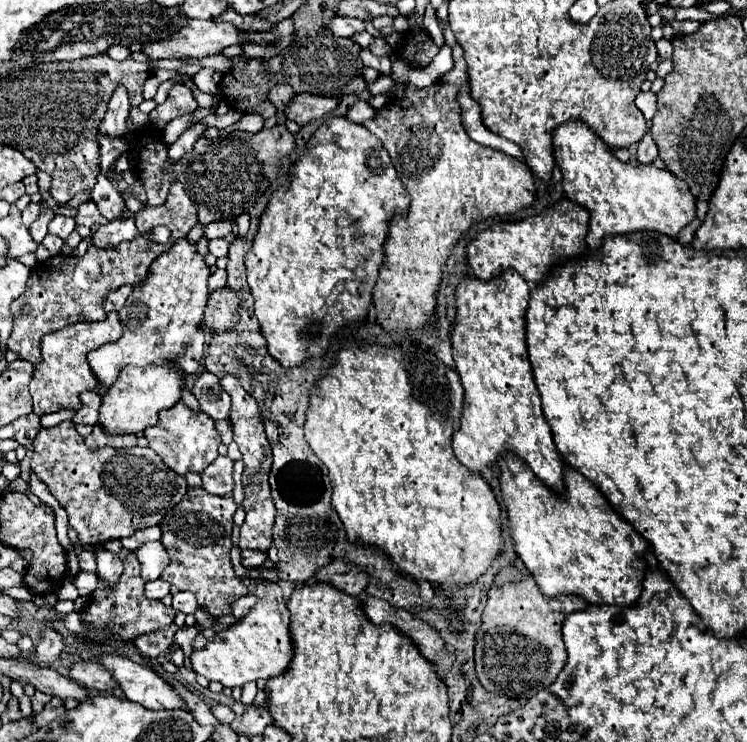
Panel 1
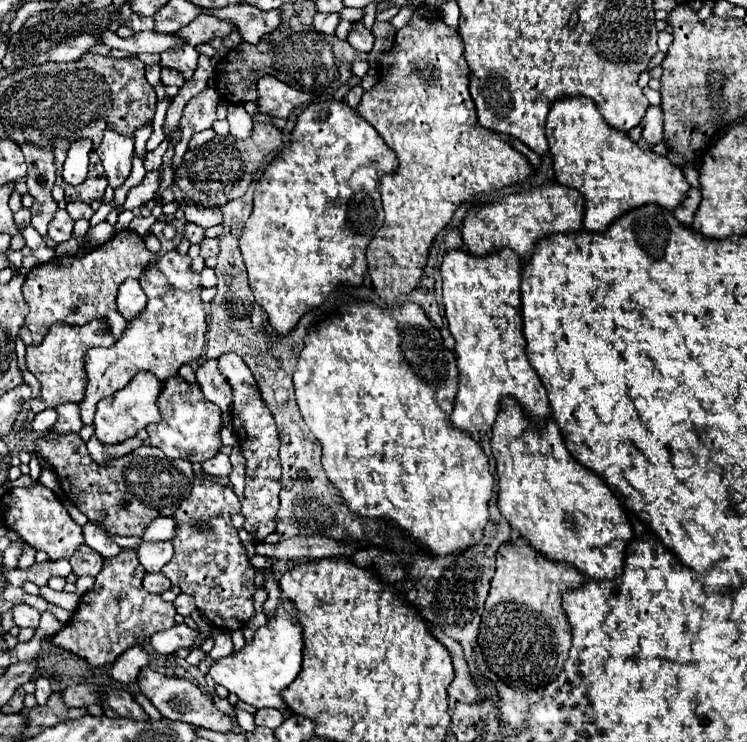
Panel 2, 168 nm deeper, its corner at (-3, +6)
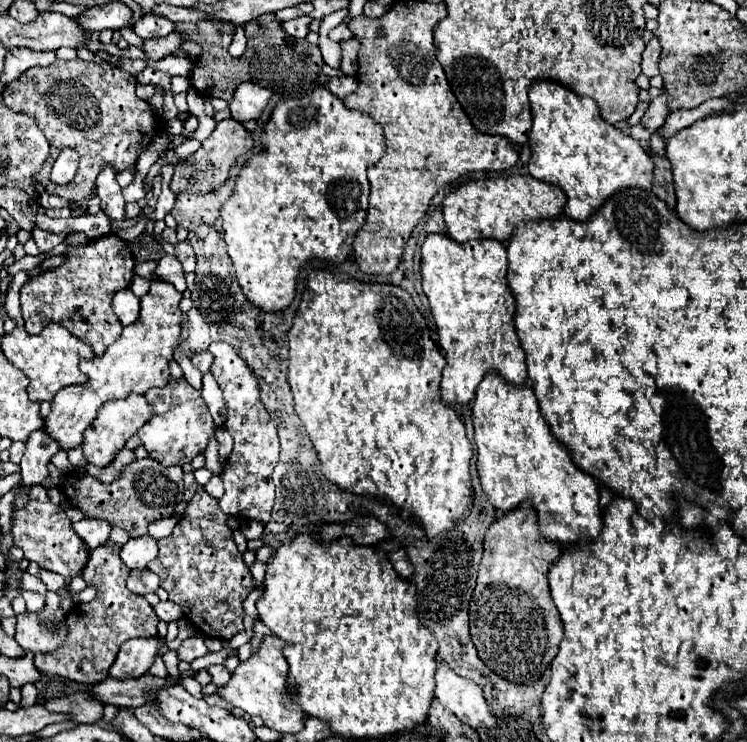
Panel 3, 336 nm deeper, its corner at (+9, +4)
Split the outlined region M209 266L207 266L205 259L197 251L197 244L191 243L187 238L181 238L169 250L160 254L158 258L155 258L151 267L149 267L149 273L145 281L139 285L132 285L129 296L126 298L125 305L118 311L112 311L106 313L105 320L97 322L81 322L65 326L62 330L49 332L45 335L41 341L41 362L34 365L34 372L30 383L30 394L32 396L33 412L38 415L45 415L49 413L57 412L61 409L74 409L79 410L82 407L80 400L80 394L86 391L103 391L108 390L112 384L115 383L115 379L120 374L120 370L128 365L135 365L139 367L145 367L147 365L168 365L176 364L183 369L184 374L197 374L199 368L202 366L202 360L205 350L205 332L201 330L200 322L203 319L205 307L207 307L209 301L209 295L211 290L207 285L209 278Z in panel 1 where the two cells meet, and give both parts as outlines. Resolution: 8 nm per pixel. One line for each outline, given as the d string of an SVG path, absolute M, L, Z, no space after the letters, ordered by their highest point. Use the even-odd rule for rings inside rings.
M181 238L169 250L160 254L158 258L155 258L151 267L149 267L149 273L147 274L147 278L145 281L140 283L139 285L132 285L132 289L130 291L129 296L126 298L125 305L118 310L119 318L121 319L121 327L123 327L123 335L121 338L117 339L116 342L107 343L104 346L100 346L95 350L89 352L87 360L89 361L89 366L91 366L91 370L93 370L94 374L96 374L97 379L100 382L100 390L105 392L108 390L112 384L115 383L115 379L120 374L120 370L123 367L128 365L135 365L139 367L145 367L147 365L168 365L168 364L176 364L183 369L184 374L197 374L199 372L199 368L202 366L202 360L204 357L205 350L205 332L201 330L200 322L203 319L203 314L205 307L207 307L209 301L209 295L211 290L209 290L209 286L207 285L207 280L209 278L209 266L207 266L205 259L201 254L197 251L197 244L191 243L187 238Z
M118 311L106 313L105 320L81 322L65 326L62 330L49 332L41 341L41 362L34 365L30 383L33 412L45 415L61 409L79 410L82 407L80 394L86 391L99 391L100 382L91 370L87 360L89 352L116 342L123 335Z

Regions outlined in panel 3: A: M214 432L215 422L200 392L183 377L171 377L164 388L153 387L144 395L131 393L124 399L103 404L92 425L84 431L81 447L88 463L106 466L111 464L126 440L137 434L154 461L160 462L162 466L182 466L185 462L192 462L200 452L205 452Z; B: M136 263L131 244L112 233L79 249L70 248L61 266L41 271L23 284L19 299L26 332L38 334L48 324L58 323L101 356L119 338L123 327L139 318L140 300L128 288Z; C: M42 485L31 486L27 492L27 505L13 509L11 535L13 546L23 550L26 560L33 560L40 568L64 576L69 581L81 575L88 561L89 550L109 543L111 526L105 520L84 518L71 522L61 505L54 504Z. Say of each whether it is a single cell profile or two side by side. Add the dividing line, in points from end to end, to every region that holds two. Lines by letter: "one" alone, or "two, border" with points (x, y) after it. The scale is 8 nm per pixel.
A: two, border (142, 395), (149, 404), (152, 415), (139, 428), (137, 433)
B: two, border (127, 287), (119, 289), (111, 299), (112, 311), (122, 327)
C: two, border (73, 522), (71, 524), (73, 531), (89, 549)

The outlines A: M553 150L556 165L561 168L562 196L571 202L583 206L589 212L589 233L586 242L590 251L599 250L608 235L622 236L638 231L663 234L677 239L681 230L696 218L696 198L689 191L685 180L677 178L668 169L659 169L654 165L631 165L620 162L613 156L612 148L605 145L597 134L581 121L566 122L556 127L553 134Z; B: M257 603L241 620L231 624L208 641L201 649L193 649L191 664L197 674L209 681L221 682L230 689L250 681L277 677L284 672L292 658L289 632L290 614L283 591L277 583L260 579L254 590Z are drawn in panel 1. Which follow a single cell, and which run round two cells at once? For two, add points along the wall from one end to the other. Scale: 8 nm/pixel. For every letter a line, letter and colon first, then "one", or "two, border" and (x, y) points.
A: one
B: one

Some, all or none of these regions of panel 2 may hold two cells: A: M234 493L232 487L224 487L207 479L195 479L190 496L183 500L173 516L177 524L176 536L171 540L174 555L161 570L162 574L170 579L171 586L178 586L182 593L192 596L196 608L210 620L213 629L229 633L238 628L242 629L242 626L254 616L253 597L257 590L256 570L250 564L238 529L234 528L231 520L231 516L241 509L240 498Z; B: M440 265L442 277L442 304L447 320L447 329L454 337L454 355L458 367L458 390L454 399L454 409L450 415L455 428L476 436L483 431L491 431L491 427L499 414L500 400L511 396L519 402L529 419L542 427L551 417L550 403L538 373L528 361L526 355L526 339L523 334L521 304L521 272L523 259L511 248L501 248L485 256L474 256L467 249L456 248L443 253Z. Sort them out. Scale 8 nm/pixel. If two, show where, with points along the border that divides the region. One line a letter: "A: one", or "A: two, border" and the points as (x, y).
A: one
B: one

